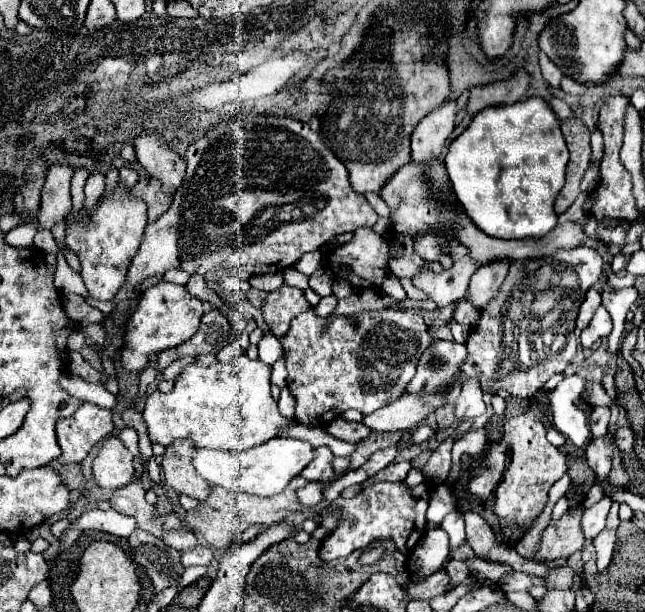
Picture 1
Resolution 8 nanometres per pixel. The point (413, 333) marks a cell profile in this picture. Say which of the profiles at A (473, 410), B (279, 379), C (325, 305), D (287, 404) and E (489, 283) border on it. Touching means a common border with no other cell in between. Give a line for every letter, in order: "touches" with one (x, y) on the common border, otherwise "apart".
A: apart
B: touches (286, 371)
C: touches (317, 316)
D: touches (295, 400)
E: apart

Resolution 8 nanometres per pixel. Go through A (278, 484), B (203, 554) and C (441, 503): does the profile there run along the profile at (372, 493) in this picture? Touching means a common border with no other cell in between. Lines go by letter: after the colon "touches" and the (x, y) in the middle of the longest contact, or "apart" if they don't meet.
A: apart
B: apart
C: touches (427, 507)

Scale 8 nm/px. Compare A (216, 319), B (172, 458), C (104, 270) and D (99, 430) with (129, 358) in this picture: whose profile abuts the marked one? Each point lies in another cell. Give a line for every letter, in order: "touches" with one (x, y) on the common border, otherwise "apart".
A: touches (185, 340)
B: apart
C: apart
D: apart

